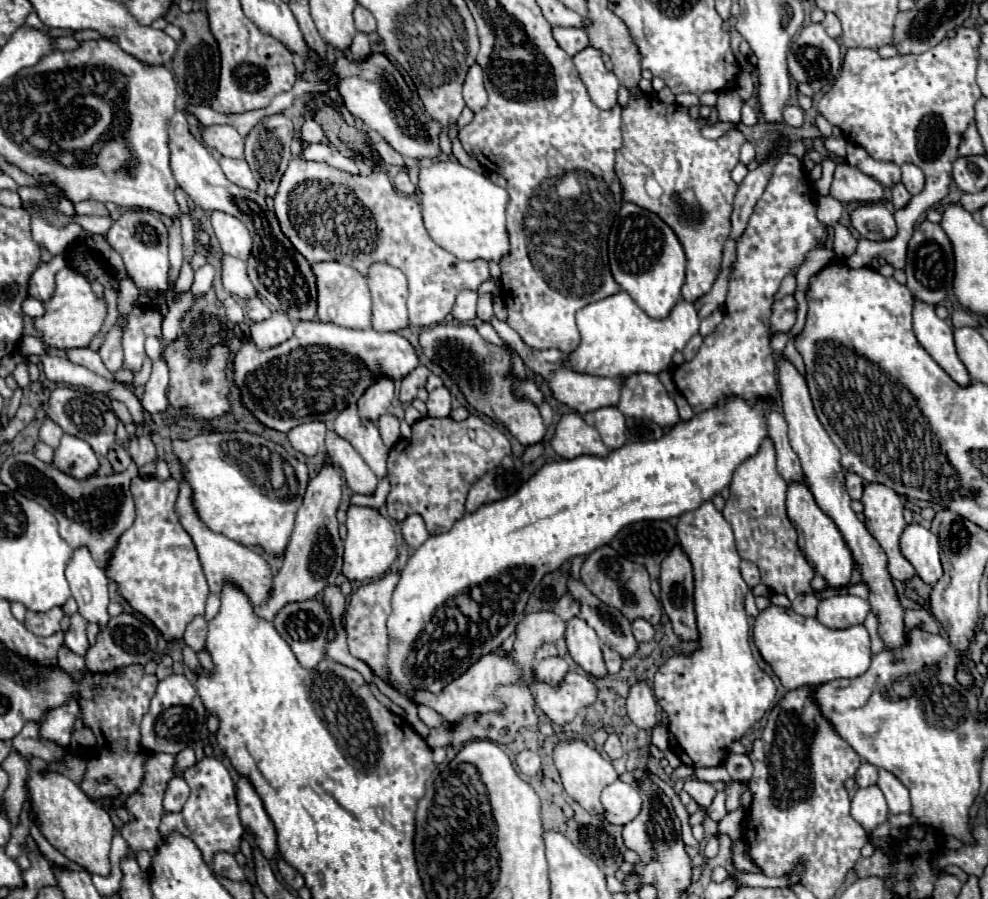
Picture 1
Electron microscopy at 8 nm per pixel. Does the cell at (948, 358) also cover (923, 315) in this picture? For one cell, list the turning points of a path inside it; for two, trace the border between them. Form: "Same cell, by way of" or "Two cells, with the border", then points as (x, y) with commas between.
Same cell, by way of (929, 338)

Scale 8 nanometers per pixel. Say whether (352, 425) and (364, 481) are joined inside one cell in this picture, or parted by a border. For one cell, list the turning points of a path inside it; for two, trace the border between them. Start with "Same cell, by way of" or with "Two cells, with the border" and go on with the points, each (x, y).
Two cells, with the border (329, 427), (352, 444), (379, 481)

